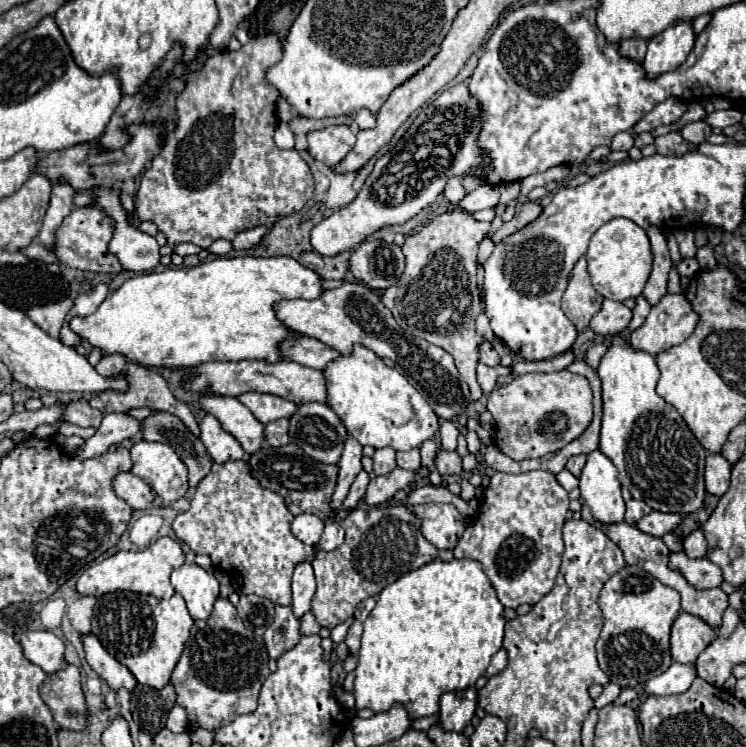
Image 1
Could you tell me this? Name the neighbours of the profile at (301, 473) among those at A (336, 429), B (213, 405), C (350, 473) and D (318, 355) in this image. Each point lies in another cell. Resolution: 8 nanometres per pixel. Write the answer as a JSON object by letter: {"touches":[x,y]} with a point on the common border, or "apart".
{"A":{"touches":[310,456]},"B":{"touches":[256,450]},"C":{"touches":[332,492]},"D":"apart"}

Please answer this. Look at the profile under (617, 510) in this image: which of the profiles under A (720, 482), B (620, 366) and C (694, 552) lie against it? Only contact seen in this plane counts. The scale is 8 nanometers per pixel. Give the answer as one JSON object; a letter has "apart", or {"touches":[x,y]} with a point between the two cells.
{"A":"apart","B":{"touches":[612,464]},"C":"apart"}

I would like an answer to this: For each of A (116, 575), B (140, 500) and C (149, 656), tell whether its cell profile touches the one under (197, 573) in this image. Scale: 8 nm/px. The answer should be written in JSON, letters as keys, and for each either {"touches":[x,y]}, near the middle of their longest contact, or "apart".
{"A":{"touches":[170,575]},"B":"apart","C":{"touches":[185,604]}}

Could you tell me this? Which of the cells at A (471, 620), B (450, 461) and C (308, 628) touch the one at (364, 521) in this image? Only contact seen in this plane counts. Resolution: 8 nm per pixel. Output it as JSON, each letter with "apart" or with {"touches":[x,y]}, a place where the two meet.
{"A":{"touches":[404,574]},"B":"apart","C":{"touches":[316,619]}}

